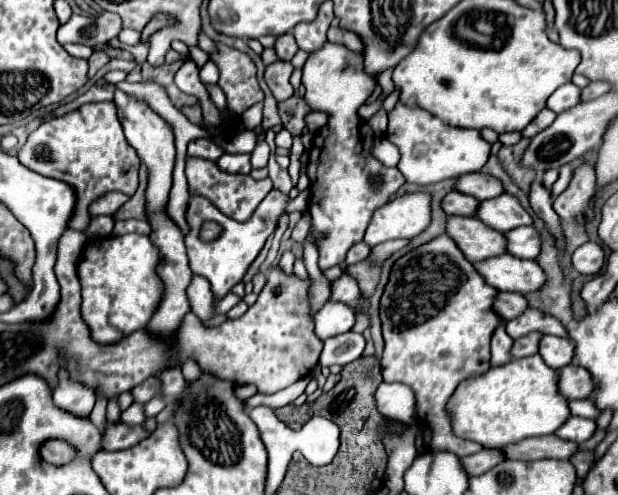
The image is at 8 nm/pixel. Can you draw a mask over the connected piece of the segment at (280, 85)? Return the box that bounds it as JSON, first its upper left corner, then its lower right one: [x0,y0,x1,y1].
[264,60,294,102]

